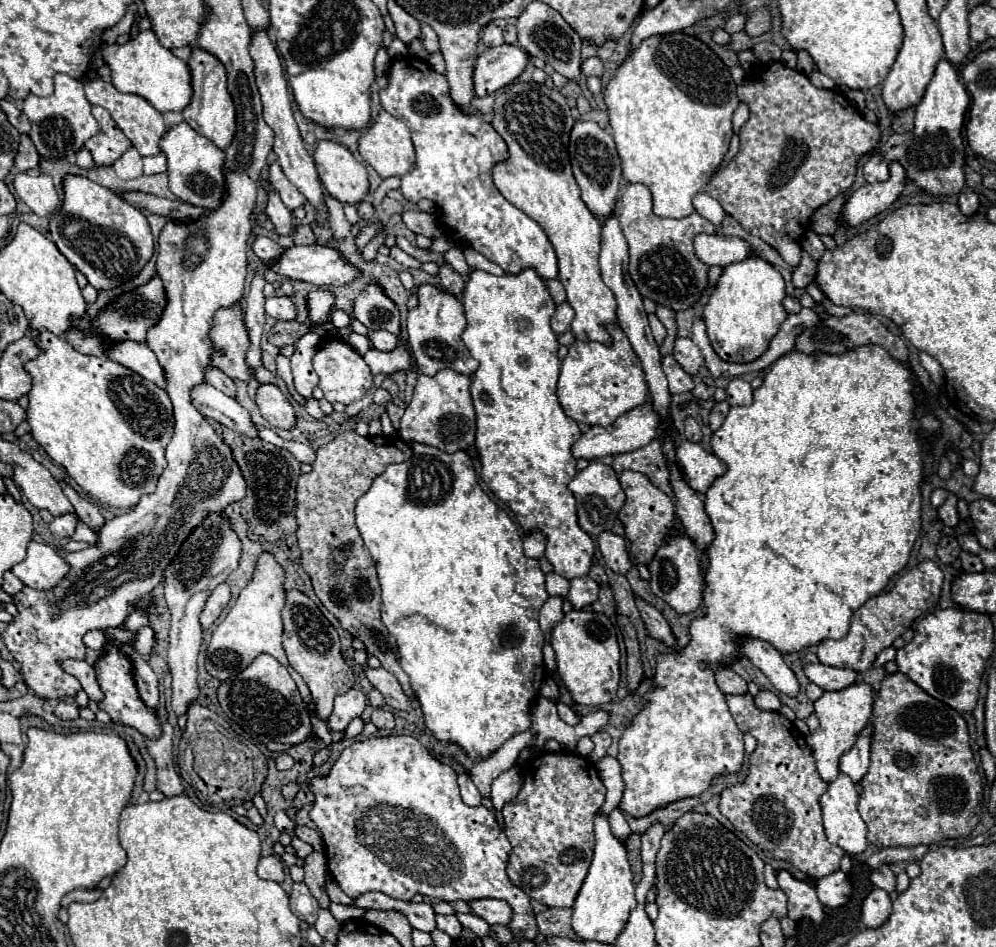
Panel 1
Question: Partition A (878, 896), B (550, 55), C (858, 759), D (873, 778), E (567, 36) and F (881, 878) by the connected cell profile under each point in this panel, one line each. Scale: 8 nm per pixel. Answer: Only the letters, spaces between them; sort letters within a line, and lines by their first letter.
A
B E
C
D
F

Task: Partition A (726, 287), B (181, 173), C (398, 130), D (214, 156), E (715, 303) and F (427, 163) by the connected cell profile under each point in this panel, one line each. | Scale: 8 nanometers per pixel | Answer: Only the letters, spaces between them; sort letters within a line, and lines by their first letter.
A E
B D
C
F

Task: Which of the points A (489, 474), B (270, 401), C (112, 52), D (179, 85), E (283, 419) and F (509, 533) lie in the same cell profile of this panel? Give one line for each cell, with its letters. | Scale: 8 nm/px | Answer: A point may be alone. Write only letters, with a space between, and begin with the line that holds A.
A
B E
C D
F

